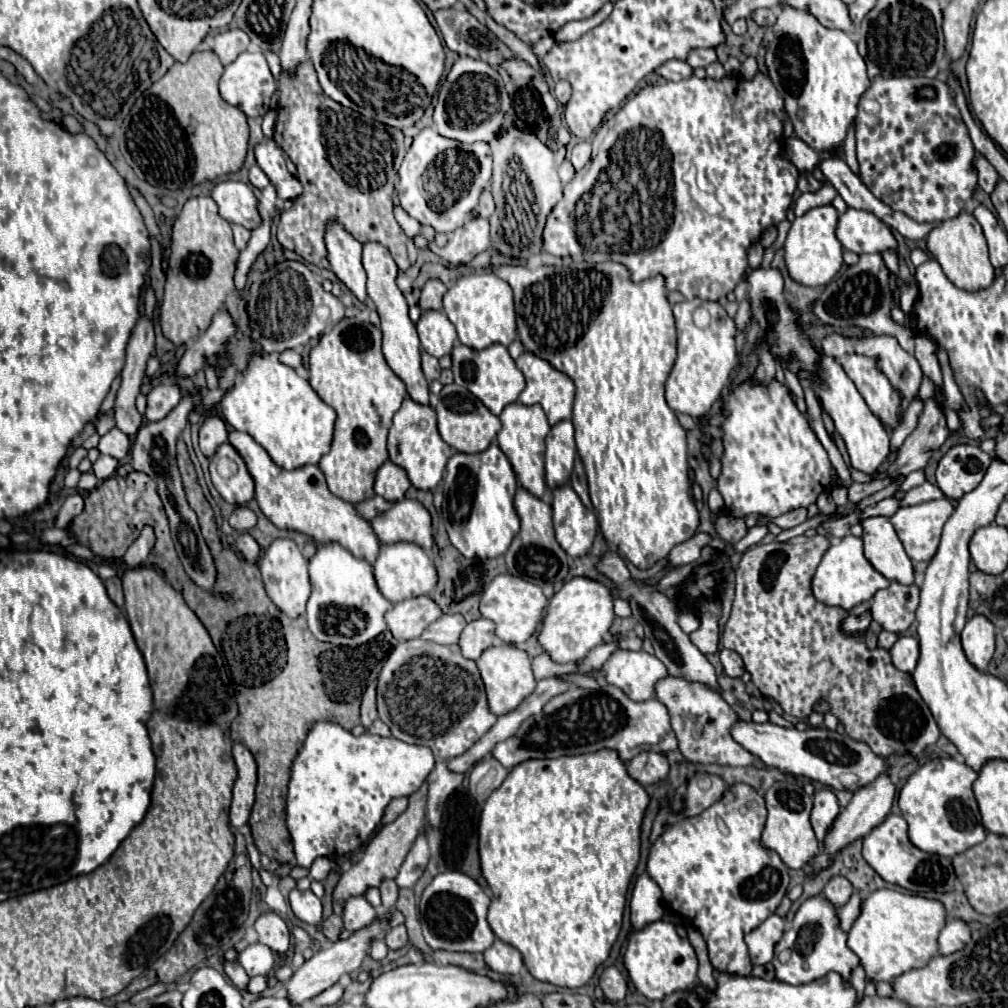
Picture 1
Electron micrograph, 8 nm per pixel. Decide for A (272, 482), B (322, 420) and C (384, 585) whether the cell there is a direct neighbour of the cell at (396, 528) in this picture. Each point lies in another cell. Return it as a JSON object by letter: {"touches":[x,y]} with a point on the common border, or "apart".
{"A":{"touches":[374,532]},"B":"apart","C":{"touches":[407,542]}}

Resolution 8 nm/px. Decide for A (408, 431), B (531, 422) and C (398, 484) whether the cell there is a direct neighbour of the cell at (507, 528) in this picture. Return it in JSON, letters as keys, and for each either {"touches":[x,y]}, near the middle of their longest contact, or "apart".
{"A":{"touches":[444,470]},"B":{"touches":[509,461]},"C":"apart"}

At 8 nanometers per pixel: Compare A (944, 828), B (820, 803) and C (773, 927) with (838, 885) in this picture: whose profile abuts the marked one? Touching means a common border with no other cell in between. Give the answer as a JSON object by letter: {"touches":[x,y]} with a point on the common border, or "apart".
{"A":"apart","B":"apart","C":"apart"}

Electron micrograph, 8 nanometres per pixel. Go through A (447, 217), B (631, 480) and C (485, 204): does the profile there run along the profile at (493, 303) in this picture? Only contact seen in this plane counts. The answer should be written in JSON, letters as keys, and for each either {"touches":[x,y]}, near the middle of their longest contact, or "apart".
{"A":"apart","B":{"touches":[512,299]},"C":"apart"}

